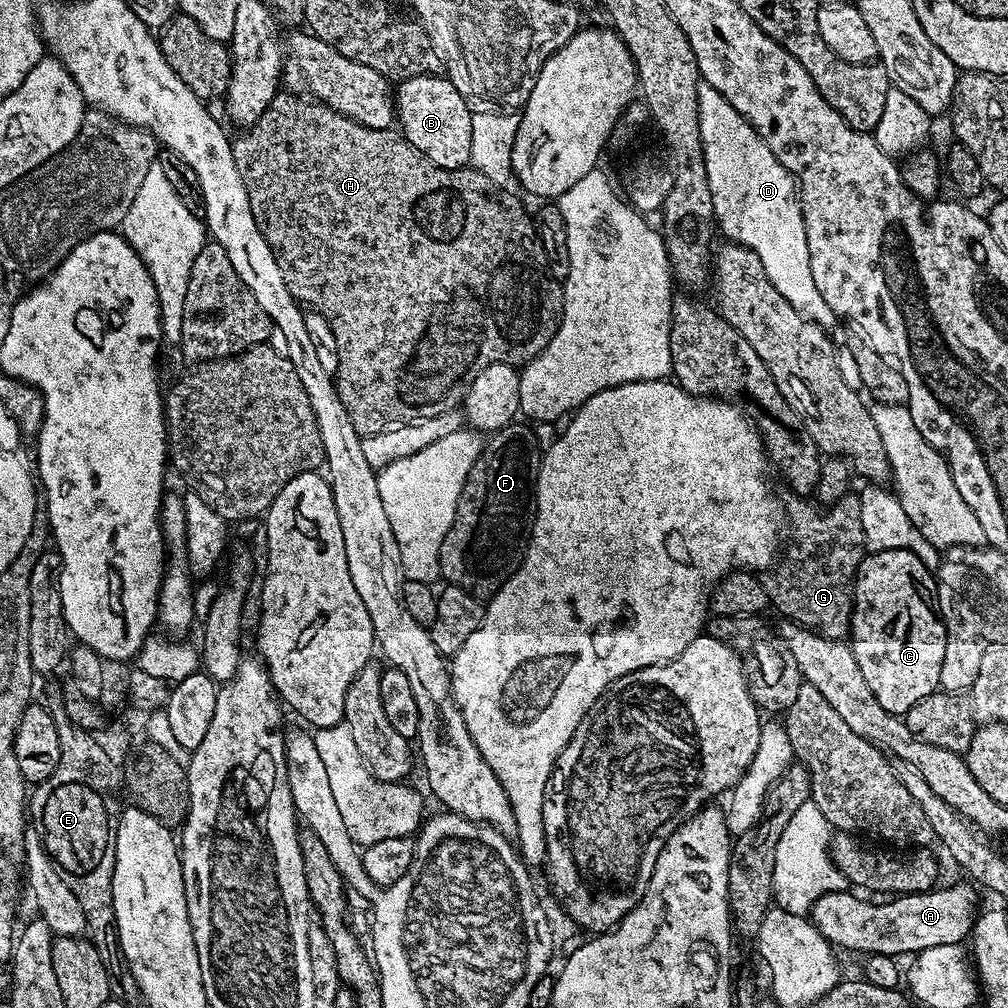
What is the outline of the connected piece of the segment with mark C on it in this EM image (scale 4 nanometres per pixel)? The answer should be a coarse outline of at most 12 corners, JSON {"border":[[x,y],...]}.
{"border":[[910,549],[856,571],[852,652],[882,710],[940,688],[946,626]]}

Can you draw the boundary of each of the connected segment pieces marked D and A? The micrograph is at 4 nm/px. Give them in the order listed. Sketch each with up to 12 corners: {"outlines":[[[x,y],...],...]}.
{"outlines":[[[717,88],[698,90],[716,222],[825,330],[796,177]],[[963,883],[870,902],[850,890],[810,919],[833,947],[900,958],[961,945]]]}

